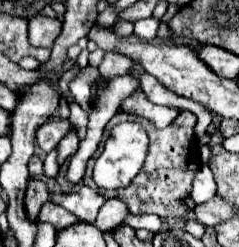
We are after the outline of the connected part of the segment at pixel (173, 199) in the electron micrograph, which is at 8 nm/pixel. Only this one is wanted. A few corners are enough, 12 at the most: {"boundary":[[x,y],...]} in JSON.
{"boundary":[[184,110],[150,138],[130,186],[104,190],[130,214],[182,218],[200,166],[196,116]]}

